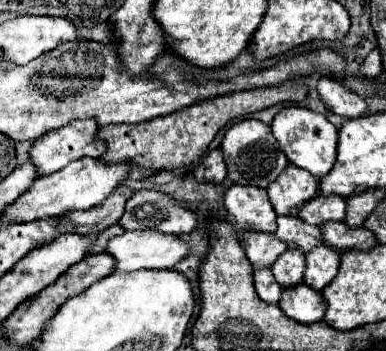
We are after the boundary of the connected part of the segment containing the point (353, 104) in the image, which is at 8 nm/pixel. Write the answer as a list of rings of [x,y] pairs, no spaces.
[[[321,77],[317,83],[317,91],[321,101],[327,109],[331,109],[335,115],[343,117],[361,117],[367,111],[365,99],[361,99],[357,93],[349,91],[343,83],[333,83],[329,77]]]

